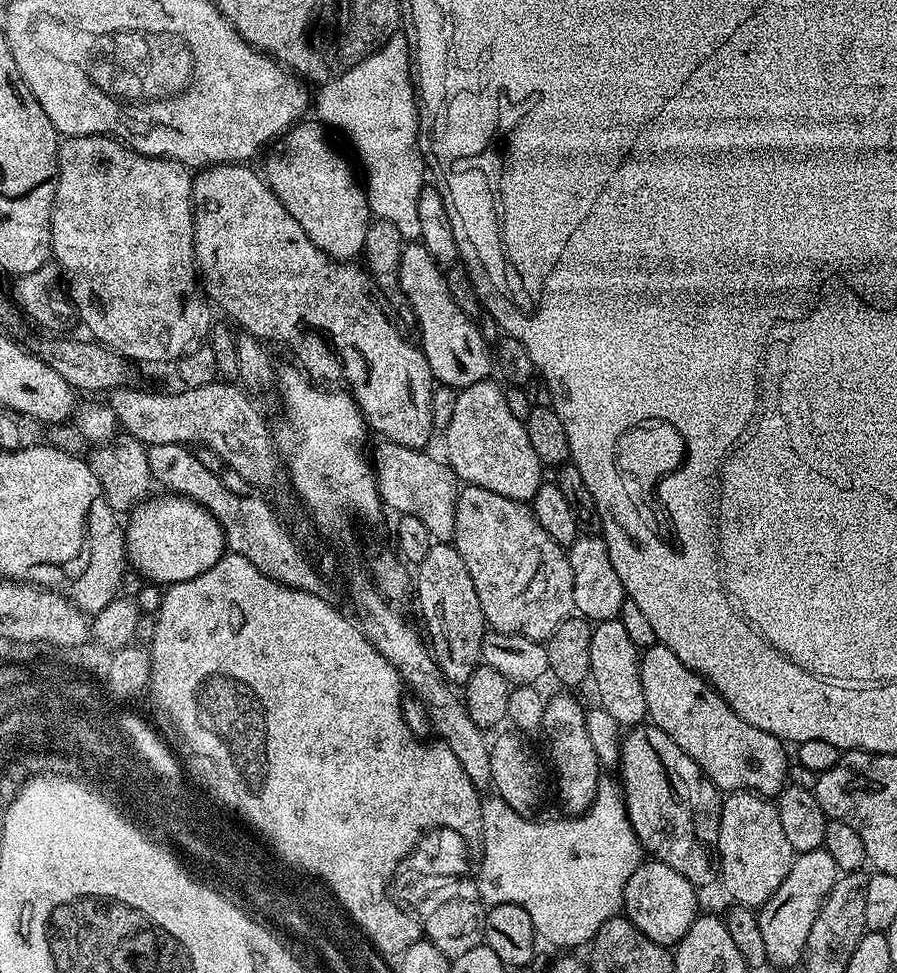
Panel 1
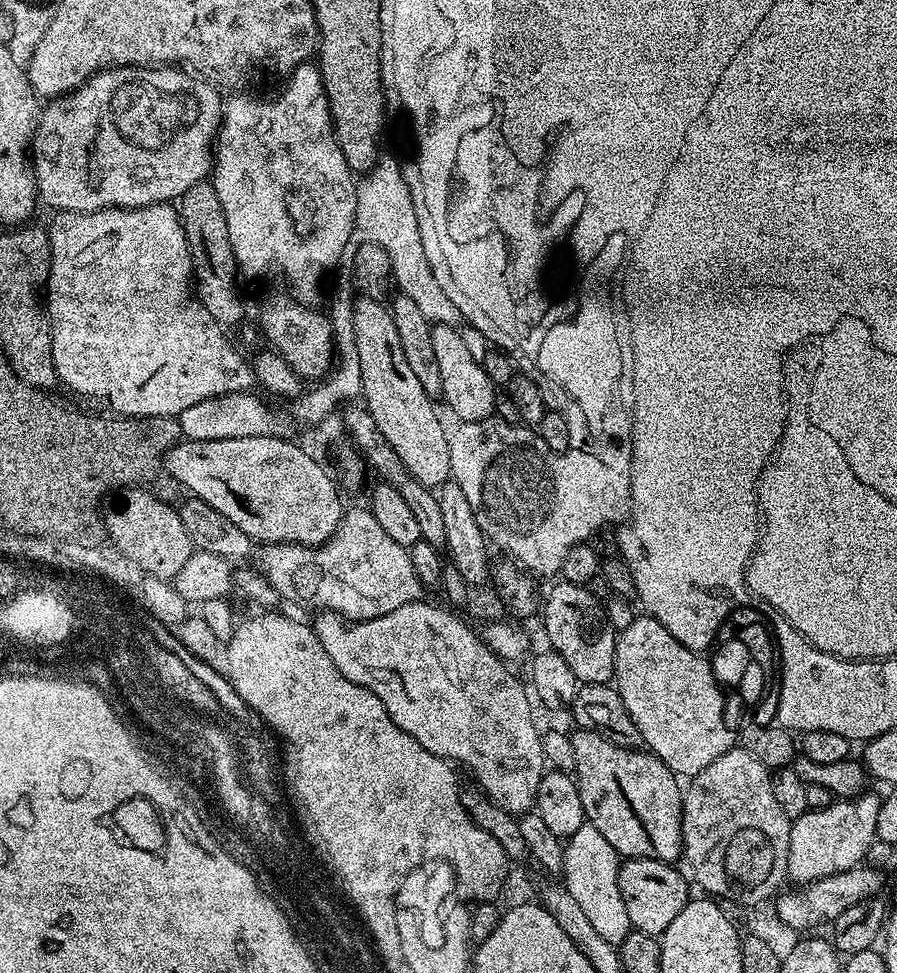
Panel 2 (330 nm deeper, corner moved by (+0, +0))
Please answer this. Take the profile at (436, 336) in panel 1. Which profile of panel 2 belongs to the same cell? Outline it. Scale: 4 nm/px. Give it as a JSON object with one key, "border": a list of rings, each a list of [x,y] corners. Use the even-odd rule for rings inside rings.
{"border":[[[432,324],[430,343],[434,348],[434,359],[442,380],[442,400],[460,422],[478,422],[489,419],[496,410],[497,385],[486,374],[483,363],[475,360],[466,350],[459,331],[451,324]]]}

